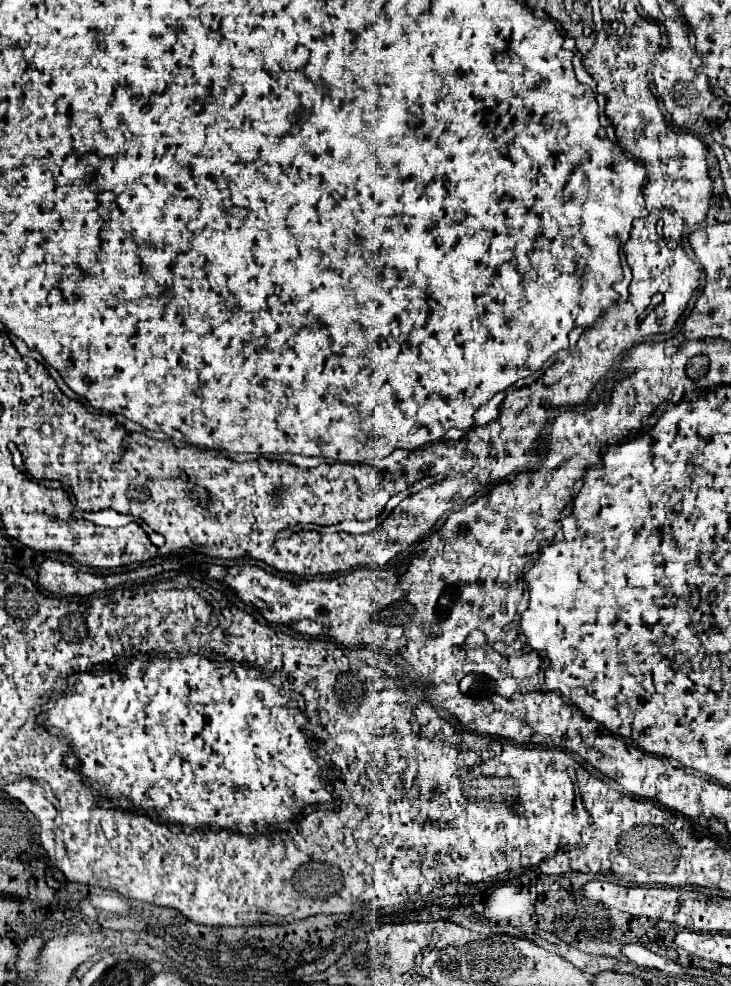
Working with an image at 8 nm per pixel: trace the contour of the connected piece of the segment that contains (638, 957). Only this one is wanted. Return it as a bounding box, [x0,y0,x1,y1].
[622,945,654,967]

